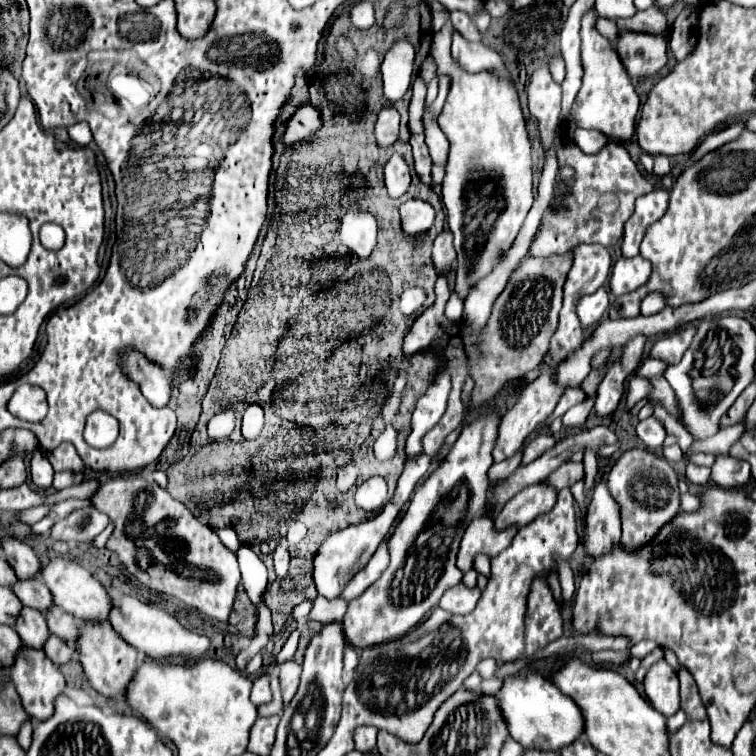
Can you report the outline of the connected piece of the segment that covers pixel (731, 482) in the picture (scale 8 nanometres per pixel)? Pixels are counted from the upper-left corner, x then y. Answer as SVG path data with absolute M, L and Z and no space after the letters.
M717 454L711 468L711 482L719 488L743 488L751 480L749 464L729 454Z

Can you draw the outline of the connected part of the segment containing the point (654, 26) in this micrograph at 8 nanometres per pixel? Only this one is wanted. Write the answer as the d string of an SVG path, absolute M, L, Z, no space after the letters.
M657 6L643 10L643 12L637 12L637 16L633 16L631 20L617 20L617 26L621 30L647 32L647 34L665 34L669 30L667 16Z

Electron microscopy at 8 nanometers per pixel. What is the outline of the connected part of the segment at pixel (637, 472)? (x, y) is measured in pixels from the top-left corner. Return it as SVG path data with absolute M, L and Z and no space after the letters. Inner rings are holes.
M625 452L615 466L611 468L609 476L609 492L615 498L615 502L619 504L619 512L621 512L621 528L623 528L623 536L621 536L621 546L627 552L637 552L643 546L647 546L649 542L655 540L655 536L661 532L661 528L665 524L669 524L677 514L679 514L679 486L677 486L677 472L671 468L671 464L663 458L663 456L655 456L649 452ZM641 484L643 494L631 494L635 490L635 486Z

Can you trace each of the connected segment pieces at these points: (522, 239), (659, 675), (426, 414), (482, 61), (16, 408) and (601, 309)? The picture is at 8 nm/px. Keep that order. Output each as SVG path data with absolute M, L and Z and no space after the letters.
M550 148L545 154L543 174L541 174L541 180L539 180L539 186L537 186L537 194L535 194L533 208L529 210L529 214L527 214L527 218L525 218L525 224L523 224L523 228L521 228L519 236L515 238L515 242L513 242L511 250L505 254L503 262L501 262L499 266L495 266L495 270L493 270L491 274L487 274L485 278L477 280L477 282L471 286L471 290L469 290L467 298L465 298L465 310L463 310L463 318L471 322L471 328L477 328L477 330L479 330L481 326L485 326L485 320L487 320L487 316L491 314L491 306L493 306L495 298L497 298L497 296L499 296L499 292L505 288L505 284L507 284L507 280L509 280L511 272L513 272L513 270L519 266L521 258L527 254L527 248L529 248L531 240L535 238L535 232L537 232L537 228L539 228L539 222L541 222L541 218L545 216L545 212L547 212L549 204L551 204L551 196L553 196L553 182L555 182L555 174L557 174L557 171L558 164L555 148Z
M663 658L649 668L643 686L651 706L657 712L673 716L679 710L679 680L675 670Z
M439 374L435 382L429 386L425 396L419 398L417 408L411 418L411 434L405 444L405 456L407 460L413 460L415 456L423 454L423 434L427 434L445 414L445 404L449 396L449 380L447 376Z
M453 30L451 34L453 38L453 46L451 52L455 56L455 60L459 60L459 64L463 64L463 68L467 72L479 72L479 70L497 70L503 76L509 76L505 70L503 60L499 58L499 54L495 54L491 48L483 46L481 42L469 42L465 40L459 32Z
M19 386L15 390L15 394L11 396L9 404L7 404L9 412L21 420L29 420L29 422L39 422L47 416L47 400L45 400L45 392L39 386Z
M599 288L599 292L595 292L591 296L583 296L583 300L579 300L577 316L579 316L581 324L585 328L589 328L589 326L595 326L601 322L607 308L609 308L609 296L607 296L605 288Z

